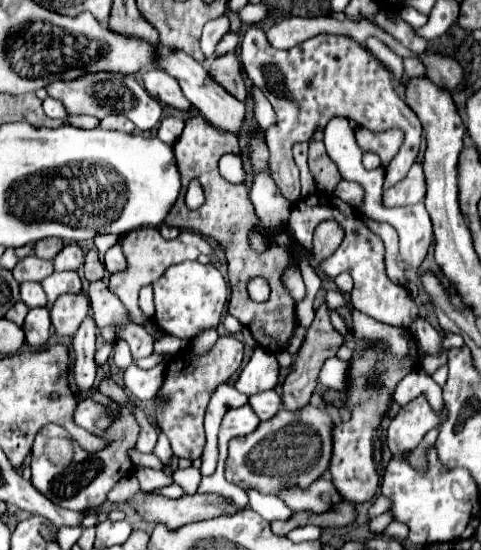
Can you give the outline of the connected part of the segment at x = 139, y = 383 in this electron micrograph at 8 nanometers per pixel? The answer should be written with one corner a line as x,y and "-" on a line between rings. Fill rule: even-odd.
166,354
160,365
156,365
154,369
148,369
148,371
142,371
142,369
130,365
124,371
126,389
140,401
148,401
150,397
156,397
162,383
164,383
164,369
166,369
166,364
172,357
172,355

